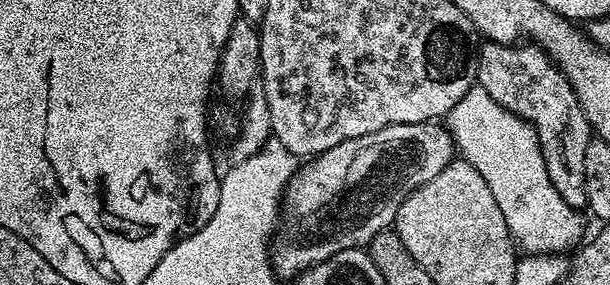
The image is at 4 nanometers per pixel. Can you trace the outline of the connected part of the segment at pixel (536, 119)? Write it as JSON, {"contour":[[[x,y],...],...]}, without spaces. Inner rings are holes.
{"contour":[[[483,42],[479,45],[475,78],[478,87],[485,89],[493,102],[505,106],[505,110],[517,114],[535,129],[549,179],[557,194],[573,209],[586,209],[585,149],[593,133],[585,118],[585,110],[581,110],[581,102],[577,102],[577,94],[573,94],[559,66],[538,44]]]}

